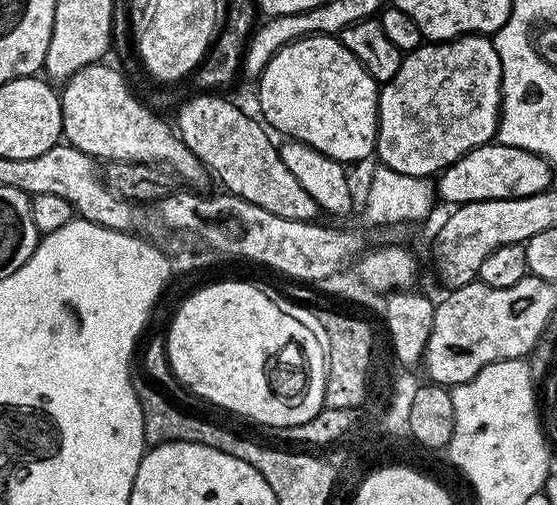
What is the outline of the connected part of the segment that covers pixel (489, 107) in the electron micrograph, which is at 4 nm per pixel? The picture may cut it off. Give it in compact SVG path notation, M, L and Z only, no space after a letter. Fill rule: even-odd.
M490 36L424 42L405 53L396 78L381 85L377 159L396 174L433 177L473 148L491 143L501 110L502 67Z

